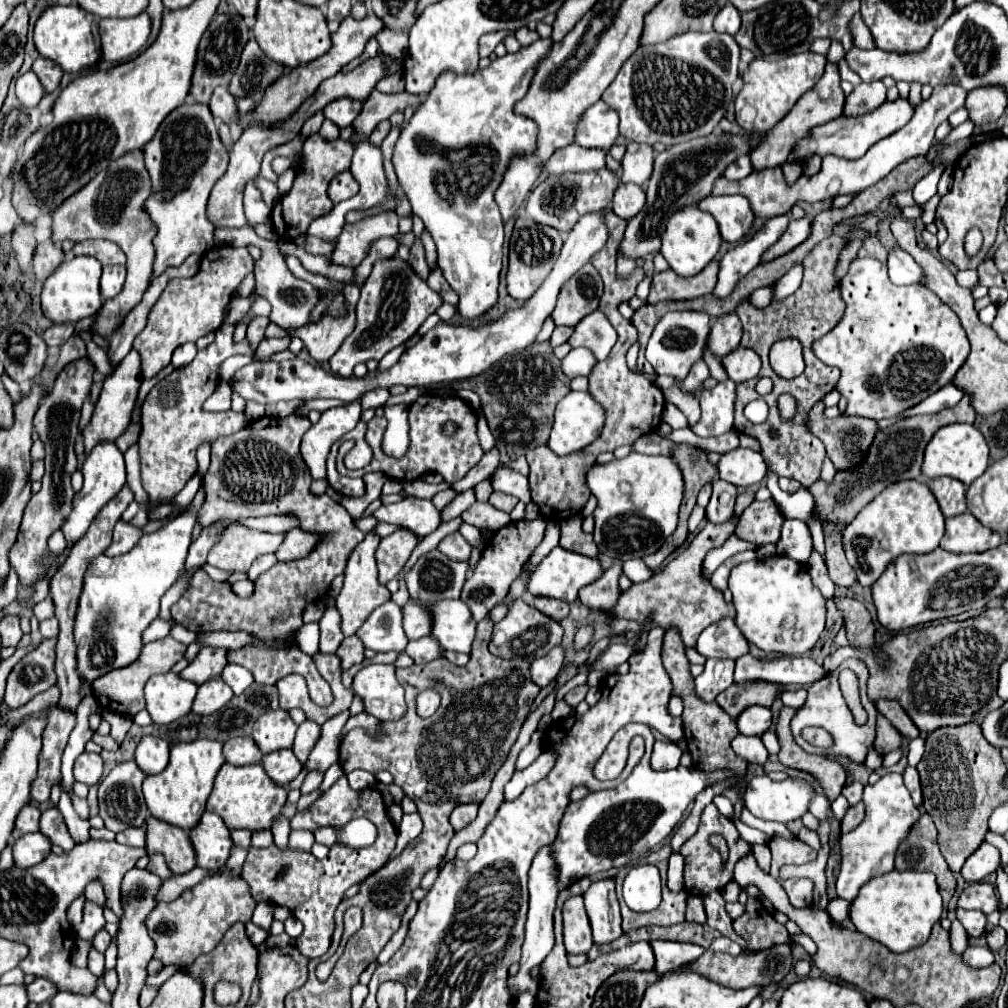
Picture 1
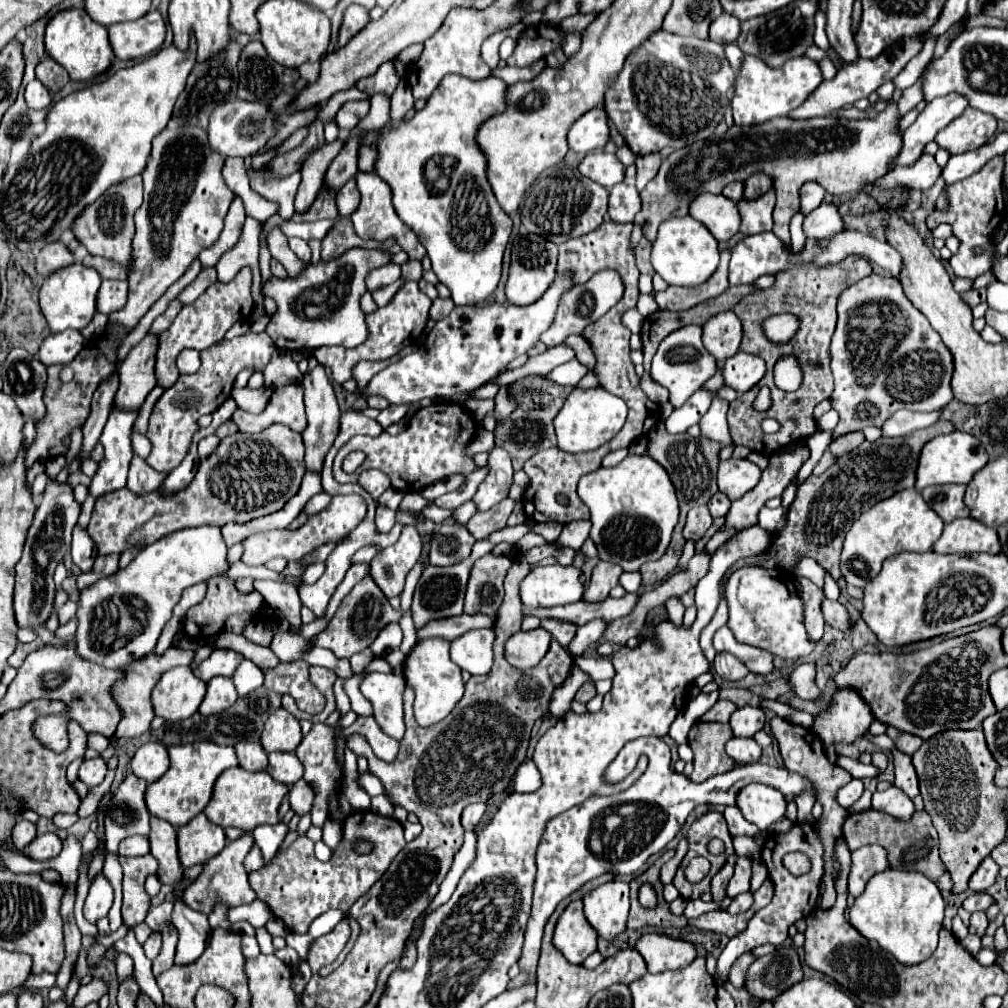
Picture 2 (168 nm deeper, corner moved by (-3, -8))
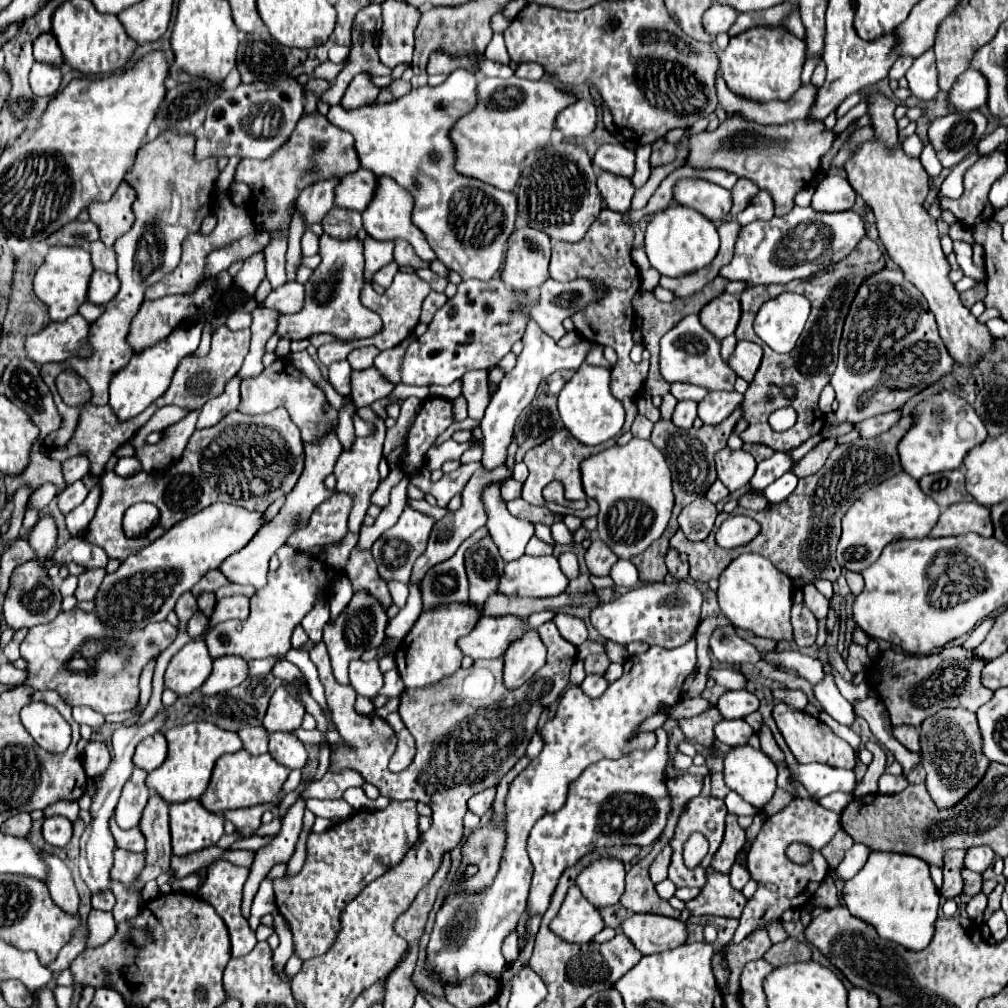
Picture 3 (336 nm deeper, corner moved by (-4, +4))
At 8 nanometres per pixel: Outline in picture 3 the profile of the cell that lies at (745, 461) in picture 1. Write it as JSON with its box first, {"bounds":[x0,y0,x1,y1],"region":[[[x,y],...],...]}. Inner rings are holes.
{"bounds":[716,449,756,491],"region":[[[722,449],[716,453],[716,469],[718,479],[728,487],[728,491],[738,491],[748,485],[750,477],[756,471],[756,461],[750,453],[738,449]]]}

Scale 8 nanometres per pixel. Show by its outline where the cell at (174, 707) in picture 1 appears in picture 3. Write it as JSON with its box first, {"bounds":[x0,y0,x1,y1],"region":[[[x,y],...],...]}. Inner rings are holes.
{"bounds":[164,641,212,697],"region":[[[190,641],[172,657],[164,675],[164,685],[178,697],[186,697],[202,687],[210,671],[212,659],[204,641]]]}

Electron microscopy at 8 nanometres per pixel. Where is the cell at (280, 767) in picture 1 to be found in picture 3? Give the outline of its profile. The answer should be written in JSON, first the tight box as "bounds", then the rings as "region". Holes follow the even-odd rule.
{"bounds":[270,733,308,769],"region":[[[272,733],[270,755],[288,769],[302,769],[308,757],[304,743],[294,733]]]}

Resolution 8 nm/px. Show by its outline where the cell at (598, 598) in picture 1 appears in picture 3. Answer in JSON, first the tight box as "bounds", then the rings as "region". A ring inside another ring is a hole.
{"bounds":[586,539,618,577],"region":[[[594,539],[586,551],[586,565],[588,565],[590,575],[594,575],[594,577],[610,575],[610,569],[616,561],[618,561],[618,557],[600,539]]]}

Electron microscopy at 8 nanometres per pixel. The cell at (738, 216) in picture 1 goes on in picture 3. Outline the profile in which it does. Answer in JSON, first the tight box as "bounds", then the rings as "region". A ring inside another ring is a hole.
{"bounds":[674,179,732,221],"region":[[[682,179],[674,187],[674,199],[680,205],[692,207],[710,221],[722,221],[730,215],[732,193],[706,179]]]}

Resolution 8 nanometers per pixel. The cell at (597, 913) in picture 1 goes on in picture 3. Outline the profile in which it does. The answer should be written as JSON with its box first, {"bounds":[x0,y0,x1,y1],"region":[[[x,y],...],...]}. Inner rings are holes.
{"bounds":[576,859,624,907],"region":[[[598,859],[576,879],[582,895],[596,907],[612,907],[624,895],[624,865],[618,859]]]}

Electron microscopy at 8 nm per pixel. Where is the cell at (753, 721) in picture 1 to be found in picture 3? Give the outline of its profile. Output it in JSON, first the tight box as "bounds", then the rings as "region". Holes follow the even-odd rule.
{"bounds":[718,689,760,719],"region":[[[742,689],[742,691],[728,691],[718,699],[720,713],[724,715],[724,719],[744,719],[746,715],[758,711],[760,701],[754,693]]]}

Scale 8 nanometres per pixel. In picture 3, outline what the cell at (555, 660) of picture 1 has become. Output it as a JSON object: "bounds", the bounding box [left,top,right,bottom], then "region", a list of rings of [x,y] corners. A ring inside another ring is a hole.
{"bounds":[590,581,702,649],"region":[[[674,581],[670,585],[652,583],[630,589],[626,595],[618,597],[612,603],[596,605],[590,611],[590,623],[604,639],[616,643],[628,645],[632,641],[644,641],[648,645],[674,649],[684,645],[688,637],[692,637],[700,621],[700,605],[702,605],[702,593],[688,581]]]}

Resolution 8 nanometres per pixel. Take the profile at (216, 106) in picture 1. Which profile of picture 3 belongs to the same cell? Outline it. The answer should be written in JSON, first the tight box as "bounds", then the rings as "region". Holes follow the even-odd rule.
{"bounds":[196,79,304,159],"region":[[[280,79],[272,85],[250,83],[224,91],[208,105],[206,121],[196,141],[196,159],[204,157],[256,157],[266,159],[288,141],[304,109],[304,85],[296,79]]]}

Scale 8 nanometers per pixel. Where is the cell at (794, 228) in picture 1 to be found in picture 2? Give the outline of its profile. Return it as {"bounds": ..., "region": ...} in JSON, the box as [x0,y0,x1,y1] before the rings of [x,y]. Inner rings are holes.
{"bounds":[803,201,843,239],"region":[[[823,201],[817,209],[813,209],[803,221],[805,235],[813,237],[813,239],[833,237],[841,229],[843,229],[843,219],[841,219],[841,215],[837,211],[837,205],[827,203],[827,201]]]}

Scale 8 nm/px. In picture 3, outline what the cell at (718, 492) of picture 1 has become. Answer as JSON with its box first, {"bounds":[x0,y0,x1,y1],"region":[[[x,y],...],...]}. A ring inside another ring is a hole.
{"bounds":[706,481,730,503],"region":[[[714,481],[714,485],[708,489],[708,493],[706,493],[706,497],[712,501],[712,503],[718,503],[718,501],[722,501],[722,499],[726,499],[730,495],[730,491],[720,483],[720,481]]]}

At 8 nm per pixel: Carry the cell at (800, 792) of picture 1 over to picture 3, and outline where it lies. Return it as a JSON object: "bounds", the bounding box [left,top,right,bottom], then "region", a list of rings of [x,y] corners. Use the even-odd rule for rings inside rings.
{"bounds":[724,745,776,811],"region":[[[750,745],[734,747],[724,757],[724,781],[746,803],[762,811],[776,791],[776,765]]]}

